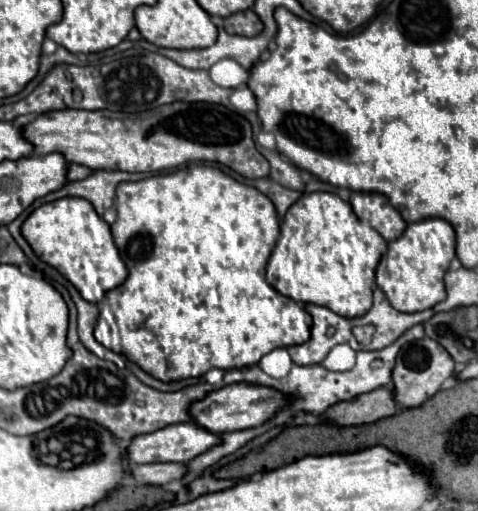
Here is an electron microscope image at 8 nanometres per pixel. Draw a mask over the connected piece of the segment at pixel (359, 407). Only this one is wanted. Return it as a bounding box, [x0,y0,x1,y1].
[324,387,398,425]

